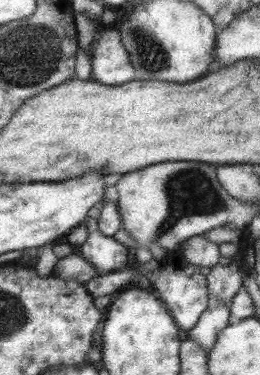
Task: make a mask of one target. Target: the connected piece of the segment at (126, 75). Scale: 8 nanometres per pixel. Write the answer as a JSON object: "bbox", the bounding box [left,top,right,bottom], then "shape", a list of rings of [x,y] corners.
{"bbox":[89,27,135,85],"shape":[[[104,27],[99,31],[89,56],[92,79],[103,85],[121,85],[135,77],[135,68],[115,27]]]}

